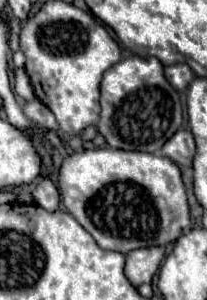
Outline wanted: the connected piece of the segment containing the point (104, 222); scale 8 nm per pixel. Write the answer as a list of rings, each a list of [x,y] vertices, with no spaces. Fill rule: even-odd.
[[[111,147],[75,151],[69,157],[65,157],[63,165],[59,167],[59,195],[65,209],[77,219],[77,223],[85,231],[89,231],[103,249],[109,251],[129,253],[139,247],[173,243],[181,235],[181,231],[187,229],[191,223],[179,167],[173,161],[169,161],[169,157],[157,157],[153,153]]]

